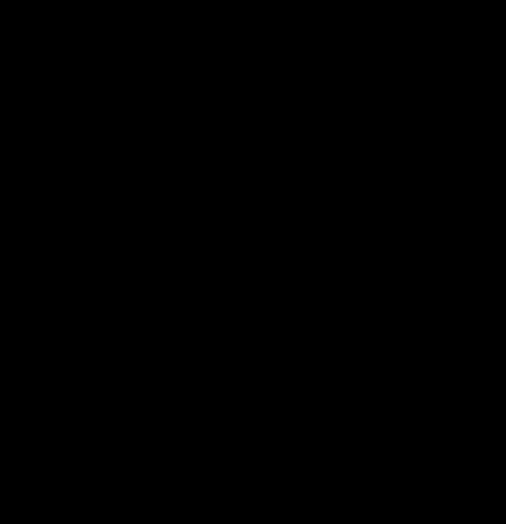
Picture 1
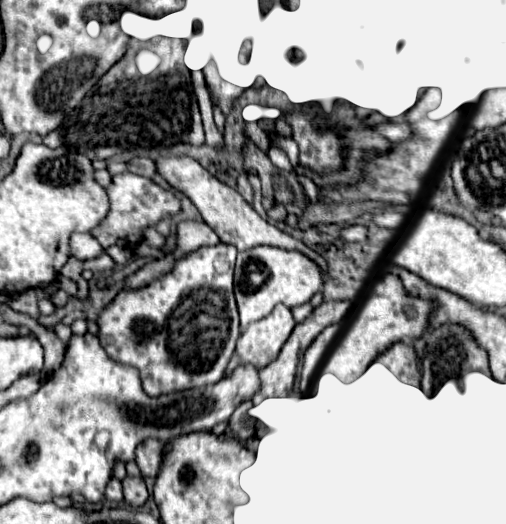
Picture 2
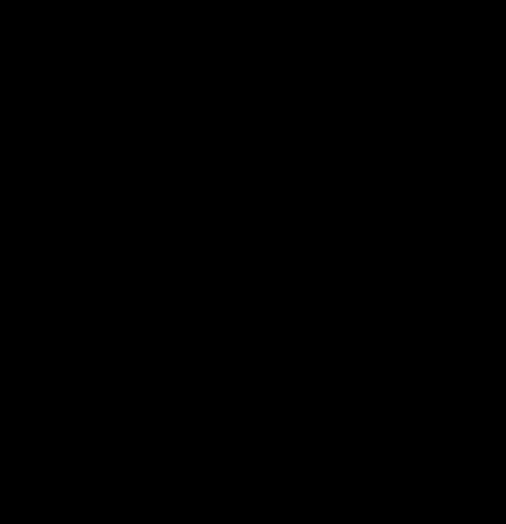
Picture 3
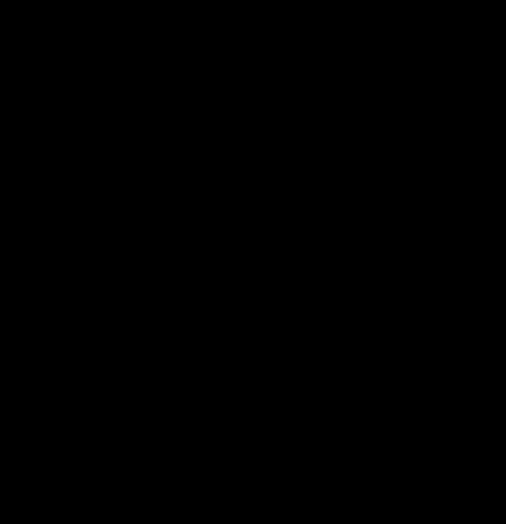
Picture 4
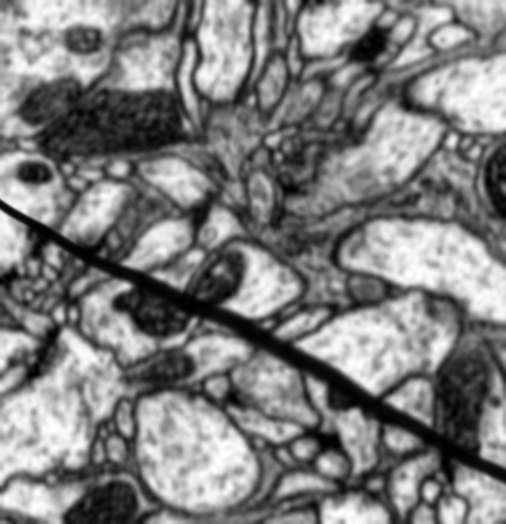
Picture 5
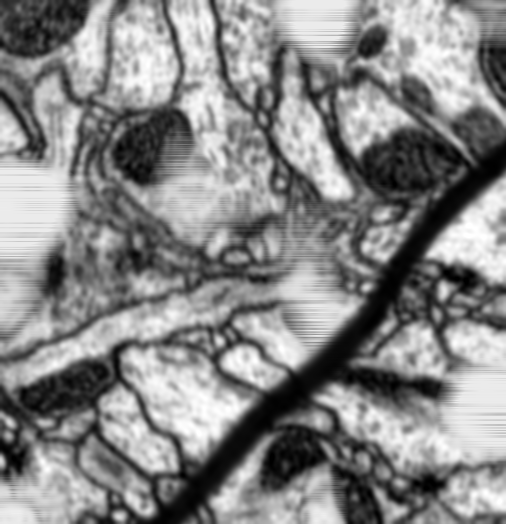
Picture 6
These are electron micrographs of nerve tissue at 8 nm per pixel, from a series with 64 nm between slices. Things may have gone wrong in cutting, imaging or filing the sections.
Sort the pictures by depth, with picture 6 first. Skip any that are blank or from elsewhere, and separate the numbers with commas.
6, 2, 5

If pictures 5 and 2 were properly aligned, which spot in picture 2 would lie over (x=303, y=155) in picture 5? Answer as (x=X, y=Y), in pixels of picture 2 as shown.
(x=324, y=145)

